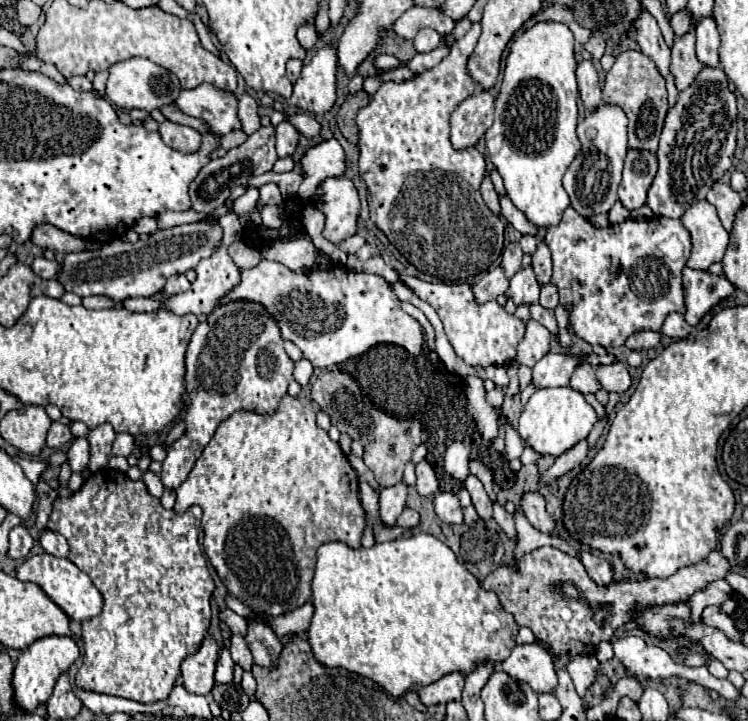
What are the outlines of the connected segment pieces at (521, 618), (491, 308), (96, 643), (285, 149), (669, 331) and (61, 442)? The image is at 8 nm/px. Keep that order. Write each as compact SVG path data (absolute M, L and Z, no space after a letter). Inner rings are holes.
M543 546L525 554L519 562L517 572L509 566L493 570L483 580L483 588L499 596L501 606L515 616L519 626L527 626L535 638L541 638L549 644L549 650L557 656L555 666L565 666L577 654L593 654L601 640L611 640L613 632L631 618L633 602L651 606L689 600L689 596L705 584L725 578L727 570L729 562L721 556L719 550L713 550L705 560L679 568L669 578L637 578L625 584L611 582L607 586L599 586L593 584L579 558L567 556L553 546ZM569 586L575 588L573 594L563 596L559 588Z
M399 274L401 282L413 290L421 300L431 304L439 314L445 334L455 350L455 354L467 366L505 366L517 356L517 346L525 336L527 324L515 314L509 314L497 300L477 304L473 300L473 288L469 284L445 284L445 282L425 282L415 276Z
M103 468L101 472L89 474L77 492L53 502L47 528L67 538L67 558L91 578L103 596L101 614L81 624L85 656L75 684L145 704L167 700L173 684L181 676L181 662L197 652L211 624L211 594L215 584L197 542L201 508L191 506L185 514L165 510L159 498L149 494L143 480L129 480L123 472Z
M283 121L275 127L276 151L280 159L287 158L295 152L299 144L298 130L288 121Z
M671 312L667 318L665 318L665 324L661 328L663 336L669 336L669 338L685 338L693 328L685 322L685 318L677 312Z
M53 422L51 424L51 428L47 432L47 446L49 448L61 448L71 440L73 440L73 434L71 434L69 426L65 426L61 422Z

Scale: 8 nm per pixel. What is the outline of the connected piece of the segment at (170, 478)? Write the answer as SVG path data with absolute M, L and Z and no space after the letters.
M231 302L231 304L215 308L207 316L207 320L195 328L191 342L187 346L185 366L187 366L185 392L189 402L185 412L185 434L167 448L167 458L161 470L161 480L165 488L171 488L171 490L179 488L187 480L193 464L197 462L197 458L201 456L209 440L213 438L213 432L217 430L217 426L225 422L233 412L245 410L245 412L257 412L263 416L277 412L277 404L287 394L287 386L289 386L289 380L293 378L295 364L283 350L283 338L279 334L275 320L263 310L261 304Z

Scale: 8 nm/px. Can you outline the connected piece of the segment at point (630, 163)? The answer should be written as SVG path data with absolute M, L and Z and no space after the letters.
M629 150L623 166L623 180L619 184L619 200L625 208L637 210L647 200L649 184L657 174L657 154Z

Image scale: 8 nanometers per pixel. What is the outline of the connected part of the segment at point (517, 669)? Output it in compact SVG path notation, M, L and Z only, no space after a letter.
M517 644L501 668L515 680L527 682L535 692L551 692L557 686L553 658L539 644Z

